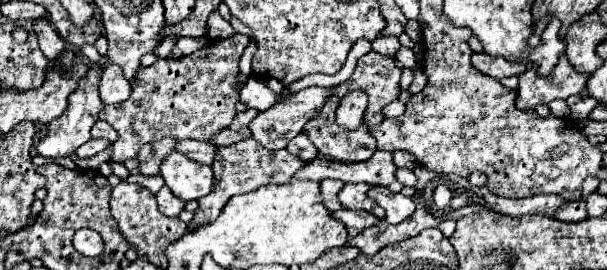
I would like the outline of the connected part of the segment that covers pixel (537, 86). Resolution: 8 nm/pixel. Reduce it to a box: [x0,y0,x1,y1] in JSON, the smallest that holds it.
[516,55,588,110]

